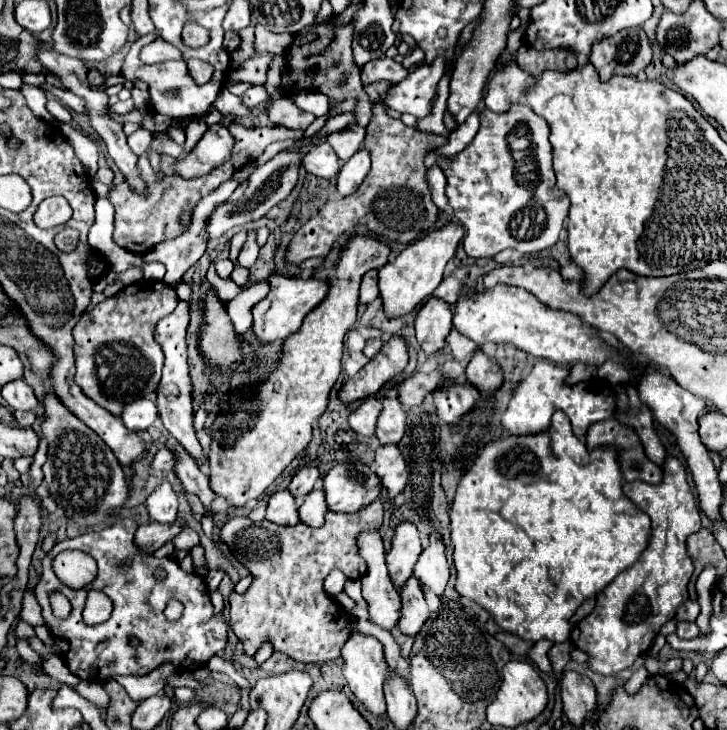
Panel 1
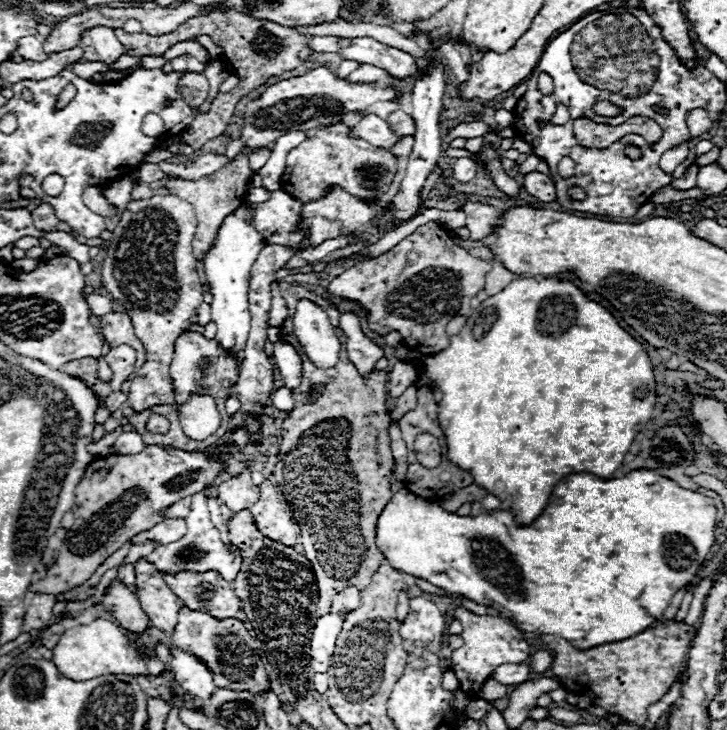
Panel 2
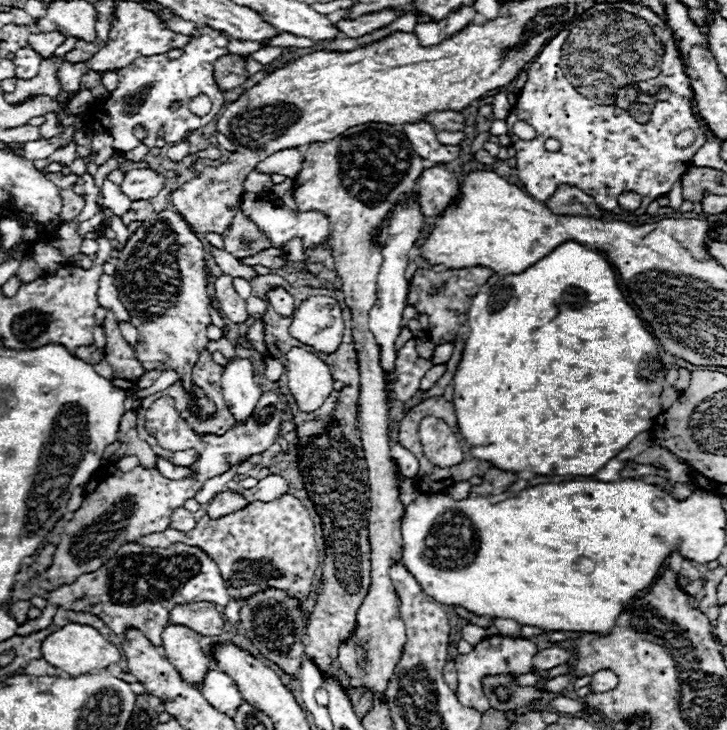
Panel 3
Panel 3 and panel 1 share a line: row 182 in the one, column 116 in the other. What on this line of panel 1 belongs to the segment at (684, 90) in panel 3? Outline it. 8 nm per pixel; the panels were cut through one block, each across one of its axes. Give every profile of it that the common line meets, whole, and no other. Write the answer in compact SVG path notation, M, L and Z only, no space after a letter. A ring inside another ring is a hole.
M124 518L104 530L84 532L76 538L62 540L44 558L44 572L36 586L36 598L42 606L42 614L44 614L46 626L50 628L50 634L54 638L58 654L64 656L70 670L82 680L106 682L108 678L112 678L116 674L144 676L144 674L152 672L156 666L160 666L162 662L174 662L178 666L178 670L180 668L192 670L192 668L204 666L210 656L218 654L226 646L228 626L222 616L214 616L214 608L210 604L210 596L206 592L204 580L198 578L196 574L186 574L174 558L156 558L152 554L150 556L140 554L136 550L136 544L132 542L136 528L138 528L138 524L134 520ZM68 548L82 550L98 562L96 580L80 590L72 590L72 588L64 586L52 570L54 556ZM128 558L132 560L130 568L122 568L122 562ZM156 568L164 568L168 572L166 580L158 582L154 578ZM88 588L106 592L106 596L114 602L114 612L108 622L96 624L96 626L84 624L82 610L84 610ZM52 592L60 592L66 598L70 598L72 612L68 618L60 620L52 614L52 606L50 606ZM172 598L184 604L184 616L178 622L170 622L164 616L164 608L166 608L168 600L172 600ZM178 634L180 634L180 656L176 656L176 636ZM130 636L138 638L140 644L132 646Z

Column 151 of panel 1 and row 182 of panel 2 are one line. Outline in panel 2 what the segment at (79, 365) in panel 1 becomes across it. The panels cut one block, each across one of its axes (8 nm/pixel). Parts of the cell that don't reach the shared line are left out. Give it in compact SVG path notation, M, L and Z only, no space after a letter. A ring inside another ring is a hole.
M334 124L324 126L312 132L300 146L288 152L286 170L282 174L282 190L292 194L302 202L312 202L328 194L330 186L340 186L350 196L356 196L364 202L380 202L398 172L398 158L386 148L374 148L370 142L352 136L350 126Z

